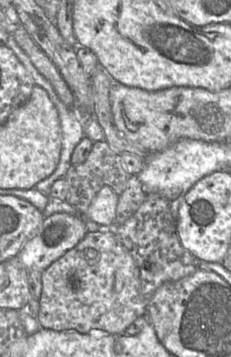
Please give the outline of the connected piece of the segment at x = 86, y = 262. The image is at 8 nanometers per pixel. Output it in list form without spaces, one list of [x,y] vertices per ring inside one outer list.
[[[112,228],[103,232],[88,232],[76,246],[41,272],[41,280],[42,291],[36,319],[44,329],[125,334],[126,329],[137,318],[147,314],[149,298],[142,294],[139,269]]]

